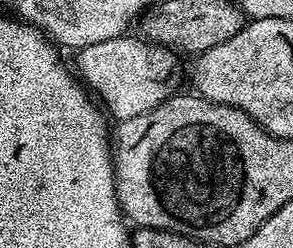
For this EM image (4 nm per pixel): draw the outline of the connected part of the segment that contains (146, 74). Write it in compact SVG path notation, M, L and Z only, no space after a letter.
M140 36L129 37L87 44L87 48L75 54L78 79L100 103L106 115L117 122L126 122L131 120L131 116L143 116L143 112L151 112L151 108L163 104L178 89L178 53L154 42L147 42Z

